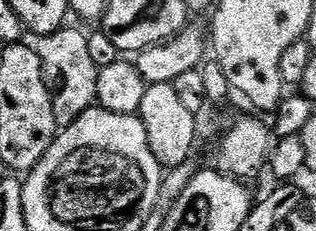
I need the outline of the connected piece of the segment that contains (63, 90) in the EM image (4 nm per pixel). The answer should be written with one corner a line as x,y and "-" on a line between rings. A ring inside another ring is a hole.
64,26
53,34
38,37
37,40
37,51
43,59
45,86
53,102
53,118
59,123
60,129
77,122
77,118
81,118
81,114
85,114
85,110
92,108
97,101
99,68
93,66
87,37
86,31
78,32
75,28

